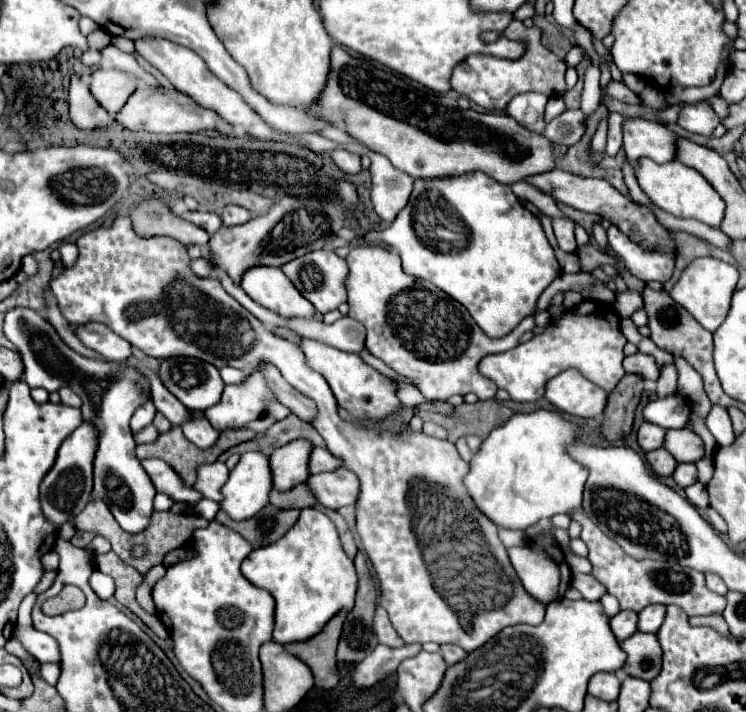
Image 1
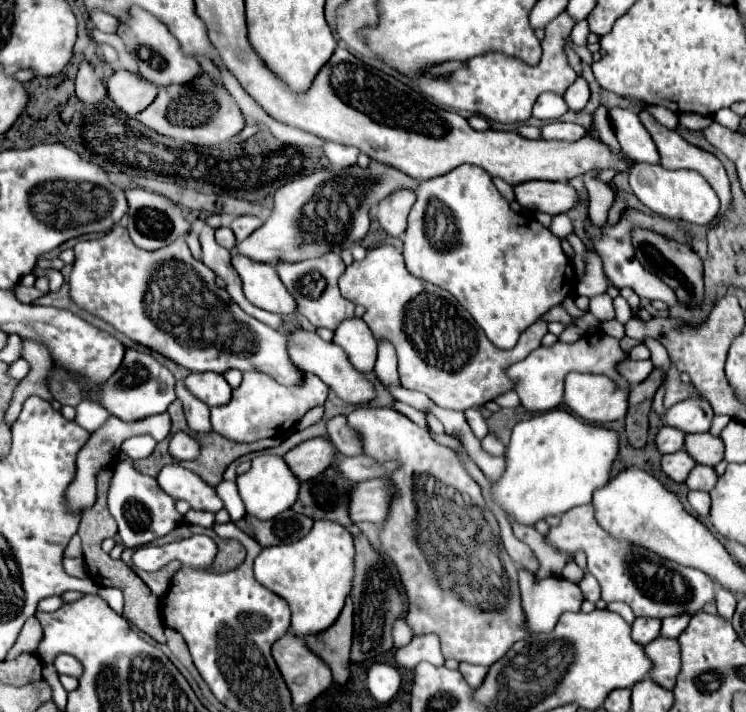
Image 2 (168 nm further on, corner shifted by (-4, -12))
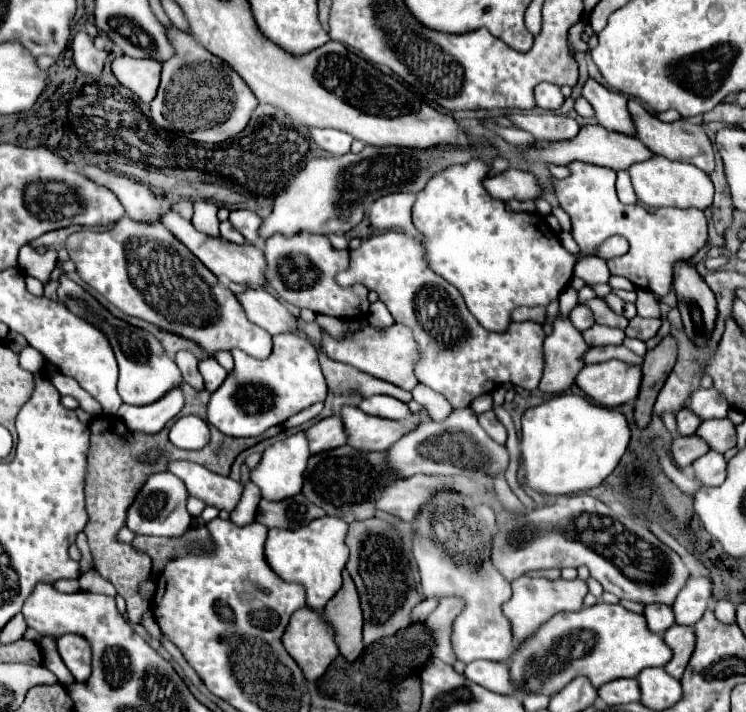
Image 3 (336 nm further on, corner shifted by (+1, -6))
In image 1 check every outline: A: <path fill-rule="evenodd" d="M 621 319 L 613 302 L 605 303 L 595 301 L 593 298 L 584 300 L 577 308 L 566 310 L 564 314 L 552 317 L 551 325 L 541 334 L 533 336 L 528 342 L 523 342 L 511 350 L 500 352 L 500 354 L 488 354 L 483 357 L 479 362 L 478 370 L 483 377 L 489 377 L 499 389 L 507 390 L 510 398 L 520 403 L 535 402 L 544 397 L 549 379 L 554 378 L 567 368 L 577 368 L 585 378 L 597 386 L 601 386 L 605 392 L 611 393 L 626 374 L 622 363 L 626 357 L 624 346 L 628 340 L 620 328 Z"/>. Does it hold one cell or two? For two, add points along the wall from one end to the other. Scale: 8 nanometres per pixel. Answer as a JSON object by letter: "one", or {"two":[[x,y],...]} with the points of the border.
{"A":"one"}

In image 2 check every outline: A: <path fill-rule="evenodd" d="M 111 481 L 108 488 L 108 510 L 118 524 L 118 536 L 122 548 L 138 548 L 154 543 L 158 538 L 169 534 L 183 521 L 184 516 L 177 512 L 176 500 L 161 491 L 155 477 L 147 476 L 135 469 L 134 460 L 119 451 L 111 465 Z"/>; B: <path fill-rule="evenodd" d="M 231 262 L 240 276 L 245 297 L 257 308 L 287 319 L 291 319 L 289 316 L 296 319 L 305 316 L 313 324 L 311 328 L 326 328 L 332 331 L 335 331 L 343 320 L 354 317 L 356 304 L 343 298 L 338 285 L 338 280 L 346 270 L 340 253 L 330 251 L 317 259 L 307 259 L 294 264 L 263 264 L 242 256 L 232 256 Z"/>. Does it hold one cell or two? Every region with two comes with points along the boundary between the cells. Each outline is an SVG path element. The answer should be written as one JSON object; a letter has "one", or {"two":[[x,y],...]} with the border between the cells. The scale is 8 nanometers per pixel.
{"A":"one","B":{"two":[[276,265],[277,275],[294,299],[299,316]]}}

